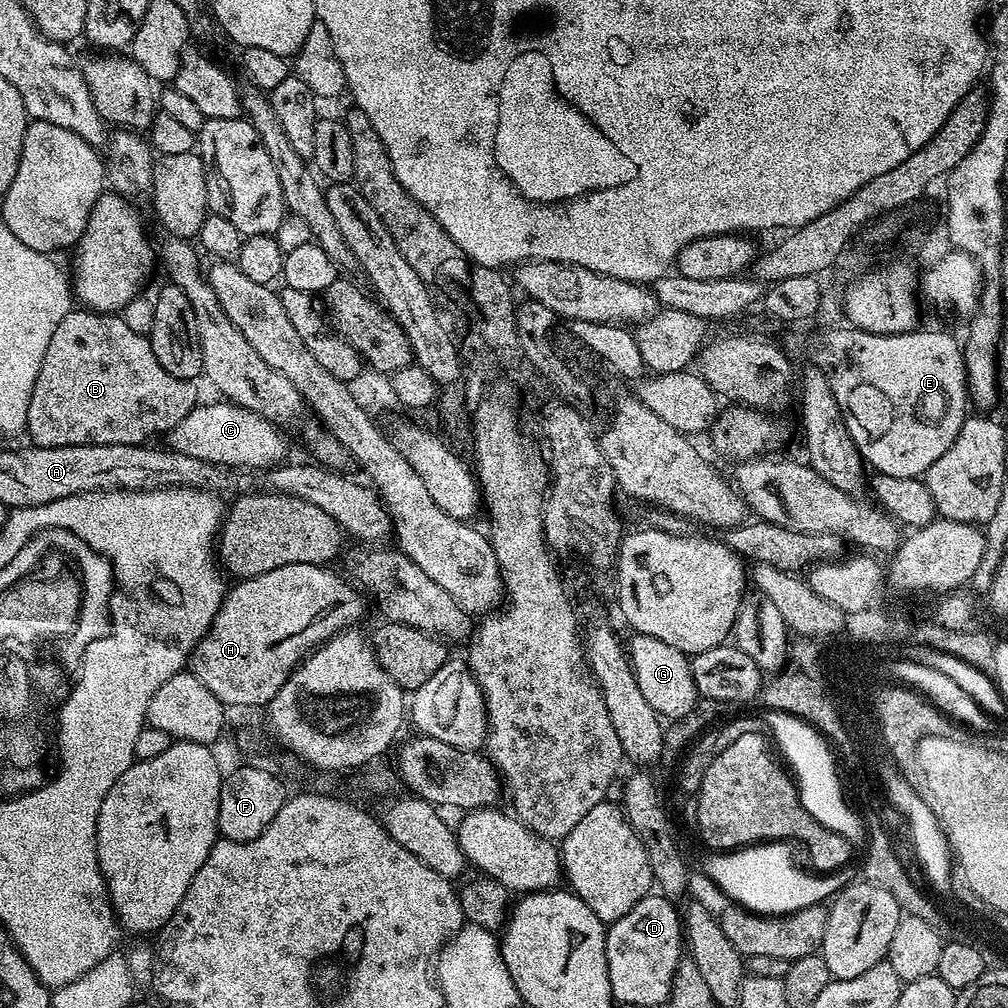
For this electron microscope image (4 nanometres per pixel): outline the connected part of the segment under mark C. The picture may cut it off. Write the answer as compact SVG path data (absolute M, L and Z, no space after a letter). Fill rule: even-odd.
M217 401L212 404L202 402L192 408L182 422L165 433L165 447L187 457L210 461L221 467L240 467L240 470L267 470L285 461L288 442L277 425L231 401Z

